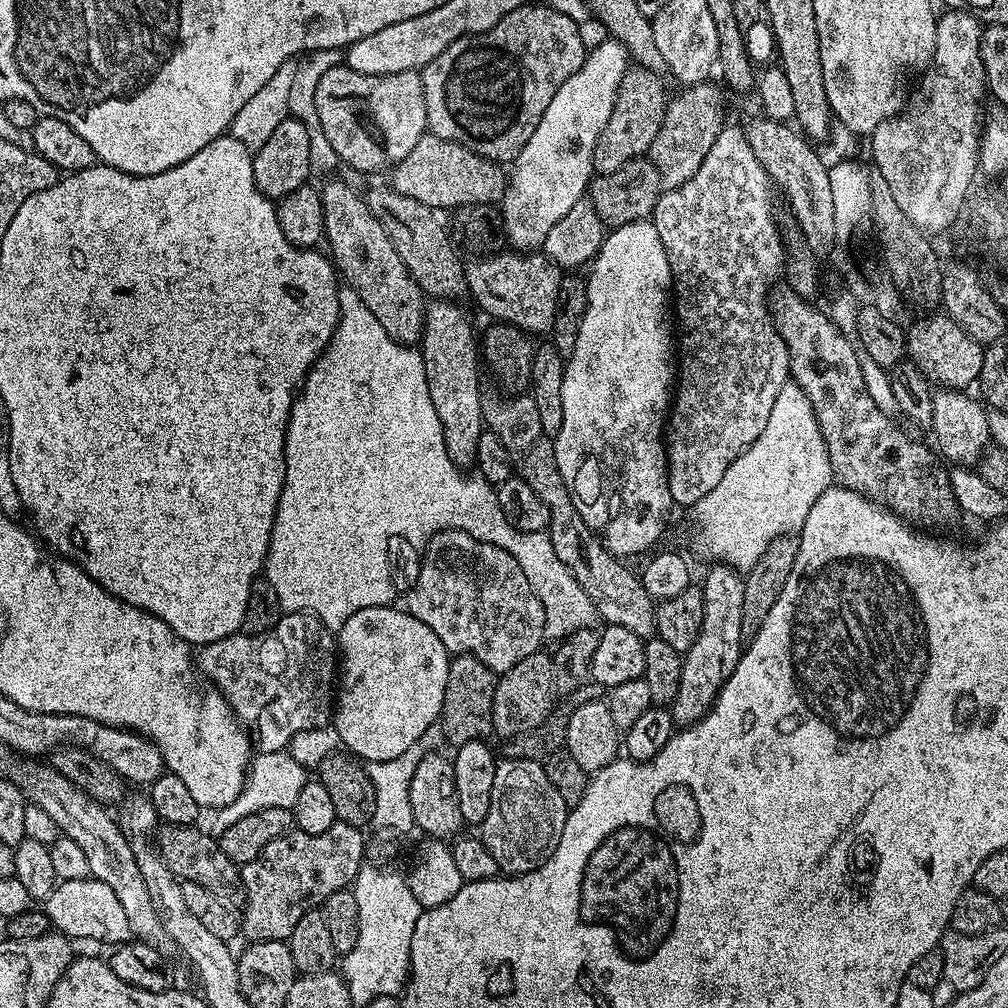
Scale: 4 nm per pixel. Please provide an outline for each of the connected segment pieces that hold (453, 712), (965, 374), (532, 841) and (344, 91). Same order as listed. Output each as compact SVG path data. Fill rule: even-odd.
M459 653L449 661L440 722L441 725L444 724L444 734L453 747L491 735L497 679L497 675L484 663L468 653Z
M947 314L932 316L929 320L920 320L911 329L907 329L908 338L907 359L915 364L933 385L940 388L955 388L968 390L979 381L982 370L982 358L985 345L970 338L958 322L951 320Z
M504 758L496 765L494 790L490 790L490 814L479 825L478 836L505 873L533 872L554 854L569 811L570 804L551 785L541 761Z
M344 62L336 64L319 79L315 101L322 134L334 148L339 163L349 164L356 172L387 173L428 132L419 71L375 76L358 74Z

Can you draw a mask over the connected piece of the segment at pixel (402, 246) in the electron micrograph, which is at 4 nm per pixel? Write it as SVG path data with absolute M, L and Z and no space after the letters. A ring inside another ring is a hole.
M390 186L370 189L366 199L370 214L382 222L390 242L394 242L394 250L398 250L398 258L402 258L425 297L455 301L460 298L456 296L468 292L465 261L460 261L437 209L417 202L415 198L406 198L406 194L398 194L398 190Z

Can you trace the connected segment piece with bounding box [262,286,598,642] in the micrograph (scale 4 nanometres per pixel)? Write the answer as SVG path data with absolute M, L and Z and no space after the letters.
M341 287L340 321L332 341L308 369L308 376L292 403L284 457L286 478L262 572L278 593L278 602L285 613L313 612L329 630L339 630L346 618L358 614L358 610L389 607L398 593L390 578L388 537L405 535L404 527L420 528L432 523L430 527L436 530L457 528L483 538L487 544L498 544L516 559L534 594L538 594L538 602L542 602L546 614L544 634L549 641L559 642L597 623L594 602L578 586L574 574L566 570L554 550L554 542L548 541L544 534L525 534L509 528L506 514L498 506L496 488L480 475L465 474L457 468L446 450L434 402L430 402L422 354L415 347L394 342L382 330L378 318L370 314L366 302L358 298L355 288Z

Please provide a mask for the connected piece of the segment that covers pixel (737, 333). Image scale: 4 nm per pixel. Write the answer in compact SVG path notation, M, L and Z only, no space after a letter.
M725 126L718 134L718 138L710 146L710 154L698 166L698 174L690 178L690 182L682 182L682 186L667 189L661 195L650 217L652 225L658 230L658 238L662 238L662 246L666 250L666 258L670 262L672 271L672 288L674 289L674 316L678 321L678 383L674 388L674 399L670 405L670 415L666 420L666 451L668 454L668 485L672 495L673 505L688 504L695 506L718 482L722 482L722 474L730 470L730 466L751 444L762 434L766 422L770 418L770 410L774 410L774 402L778 398L778 390L782 390L784 384L789 383L788 351L786 342L776 329L776 323L772 321L770 311L770 295L768 296L768 284L764 276L776 272L785 267L786 248L784 252L784 240L780 237L780 228L772 217L772 190L773 185L762 163L758 162L751 150L750 143L745 136L743 127L732 128Z

